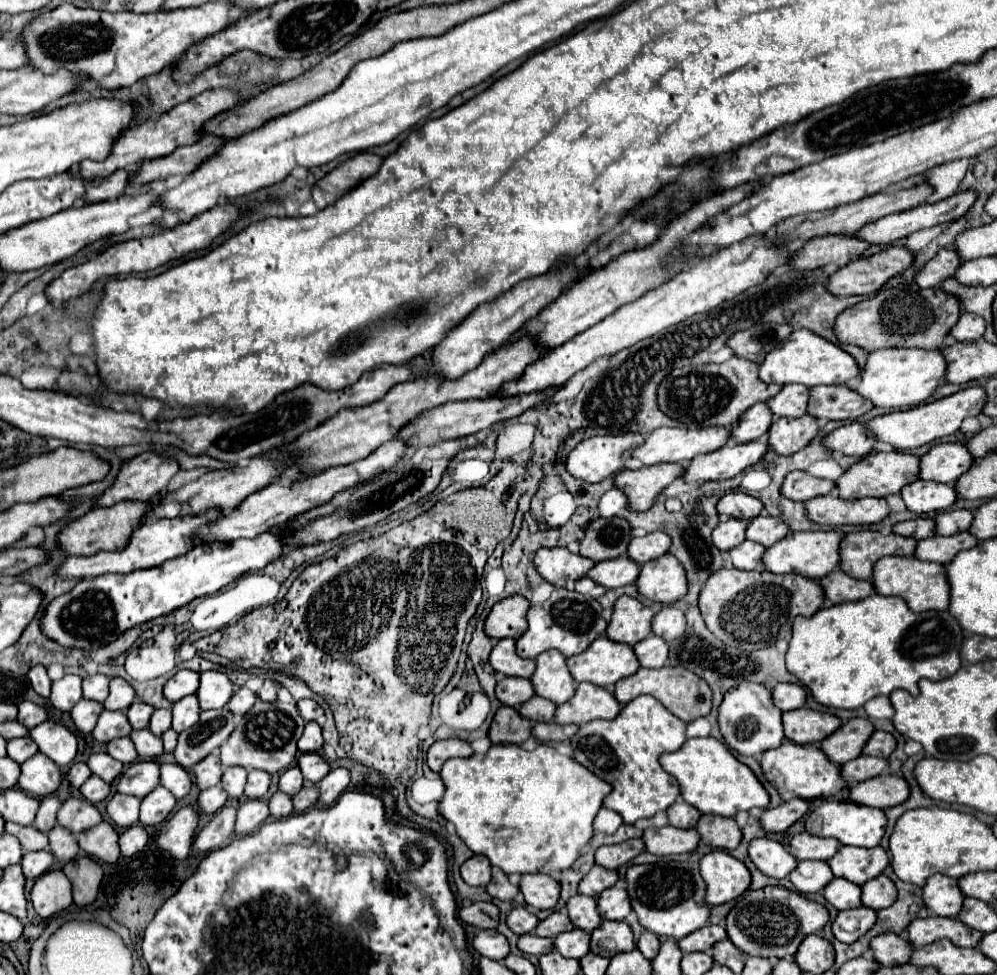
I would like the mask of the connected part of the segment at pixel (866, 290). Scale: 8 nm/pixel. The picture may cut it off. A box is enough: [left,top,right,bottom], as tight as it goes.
[828,245,914,297]

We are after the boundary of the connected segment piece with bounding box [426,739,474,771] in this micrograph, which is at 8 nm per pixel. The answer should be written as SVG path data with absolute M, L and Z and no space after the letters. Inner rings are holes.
M444 739L444 741L436 741L428 753L426 753L426 763L432 771L438 771L446 759L450 757L470 757L474 755L472 747L462 741L462 739Z

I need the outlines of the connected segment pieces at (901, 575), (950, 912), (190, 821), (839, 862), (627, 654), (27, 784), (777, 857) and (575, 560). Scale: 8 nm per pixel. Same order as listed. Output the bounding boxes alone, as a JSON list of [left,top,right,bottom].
[[872,557,950,613],[922,875,964,919],[156,807,198,859],[826,847,890,885],[568,637,640,689],[18,753,62,797],[748,837,798,879],[534,549,594,587]]

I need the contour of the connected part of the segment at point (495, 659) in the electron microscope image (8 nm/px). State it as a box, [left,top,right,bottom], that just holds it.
[490,639,536,679]

